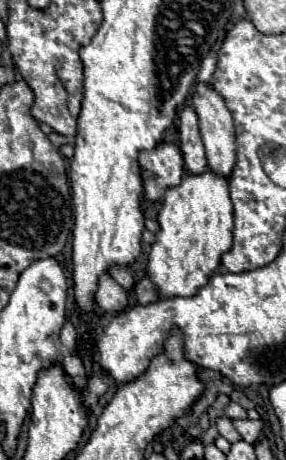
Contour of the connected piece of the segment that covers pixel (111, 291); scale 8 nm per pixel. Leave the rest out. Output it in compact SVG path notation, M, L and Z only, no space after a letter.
M102 274L102 278L98 278L98 290L94 294L94 300L106 312L122 312L128 306L126 290L108 274Z

